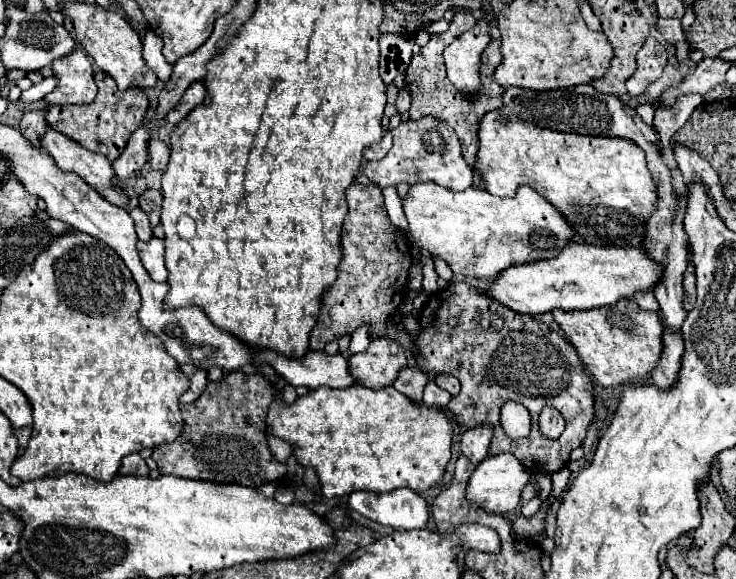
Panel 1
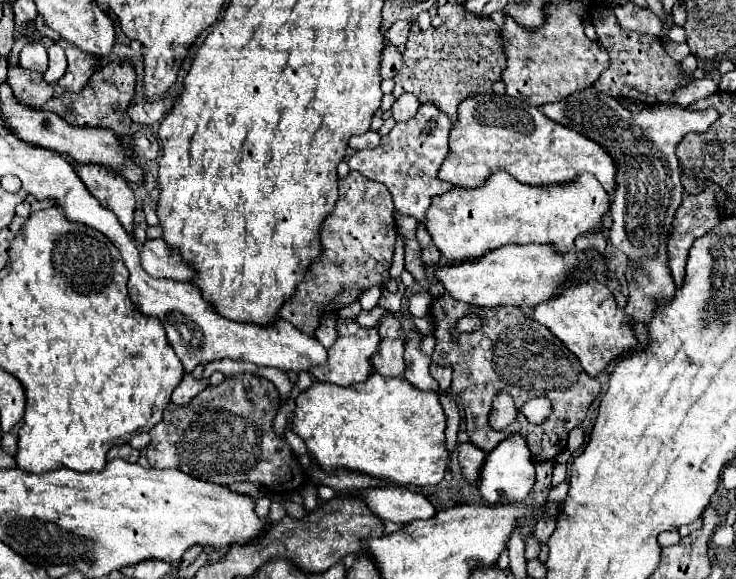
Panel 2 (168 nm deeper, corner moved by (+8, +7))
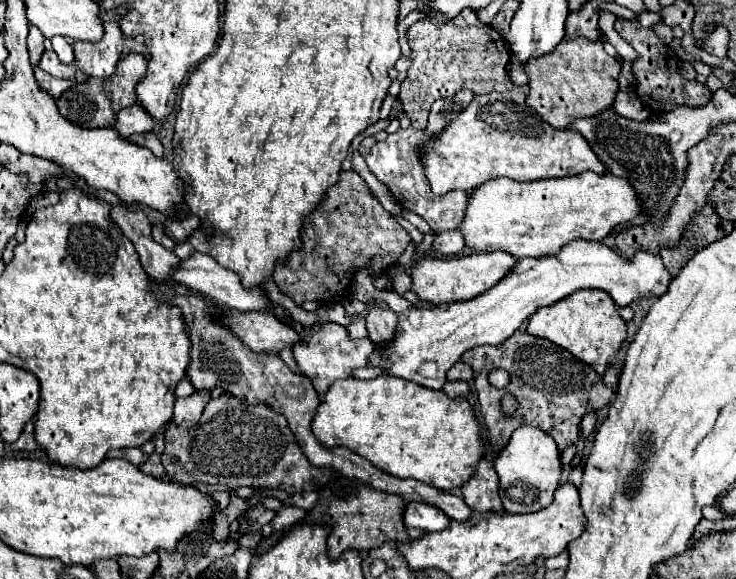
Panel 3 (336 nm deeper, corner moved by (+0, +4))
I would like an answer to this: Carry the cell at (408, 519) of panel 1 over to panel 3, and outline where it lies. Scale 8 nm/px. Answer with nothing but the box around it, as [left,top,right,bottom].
[404,503,450,531]

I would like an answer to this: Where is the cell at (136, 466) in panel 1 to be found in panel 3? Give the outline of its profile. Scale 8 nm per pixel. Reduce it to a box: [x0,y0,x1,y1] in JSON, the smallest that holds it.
[108,449,146,465]

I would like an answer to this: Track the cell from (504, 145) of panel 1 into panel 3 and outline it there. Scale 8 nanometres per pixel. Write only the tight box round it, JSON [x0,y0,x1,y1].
[420,87,606,195]

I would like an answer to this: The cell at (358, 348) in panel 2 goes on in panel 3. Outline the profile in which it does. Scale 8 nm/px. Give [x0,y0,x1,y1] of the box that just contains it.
[292,323,374,393]

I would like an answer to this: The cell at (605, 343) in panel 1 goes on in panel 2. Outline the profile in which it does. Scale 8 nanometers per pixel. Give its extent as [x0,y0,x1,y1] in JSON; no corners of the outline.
[534,280,638,378]

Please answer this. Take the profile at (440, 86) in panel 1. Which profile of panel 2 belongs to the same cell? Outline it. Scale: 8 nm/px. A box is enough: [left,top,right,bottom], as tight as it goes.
[392,2,506,122]

